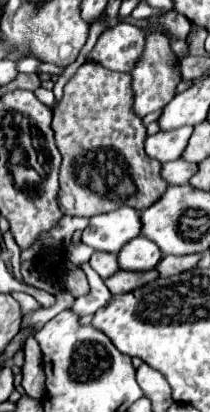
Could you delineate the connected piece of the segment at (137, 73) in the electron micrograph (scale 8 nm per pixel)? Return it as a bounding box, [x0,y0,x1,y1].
[132,32,178,116]

